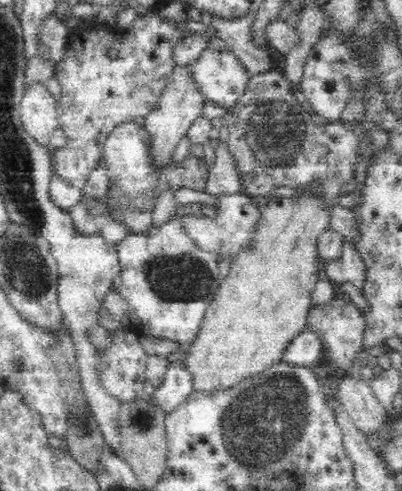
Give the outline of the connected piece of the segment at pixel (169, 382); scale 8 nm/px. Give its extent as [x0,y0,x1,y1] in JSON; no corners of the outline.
[151,362,191,413]

